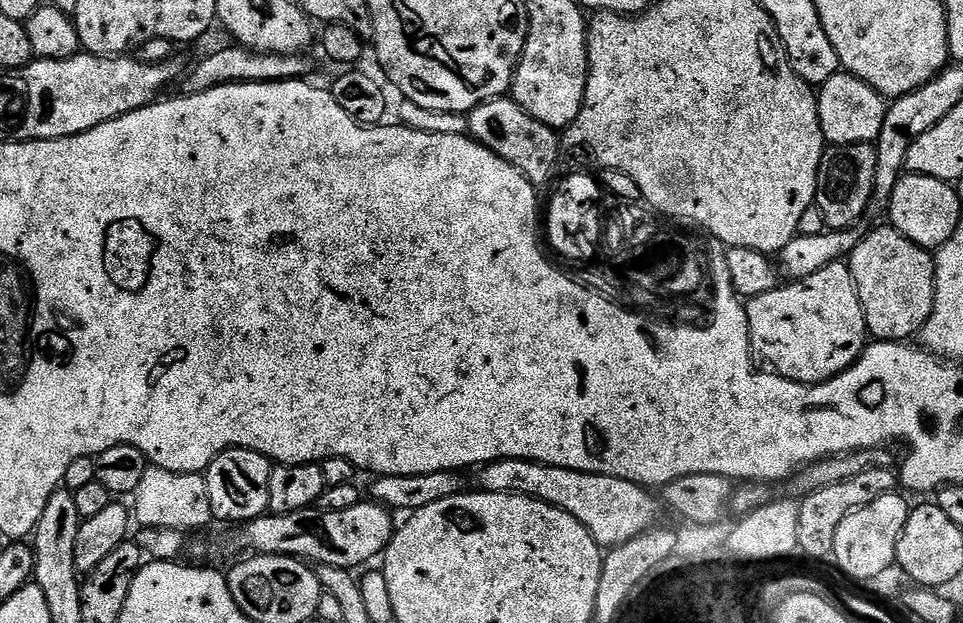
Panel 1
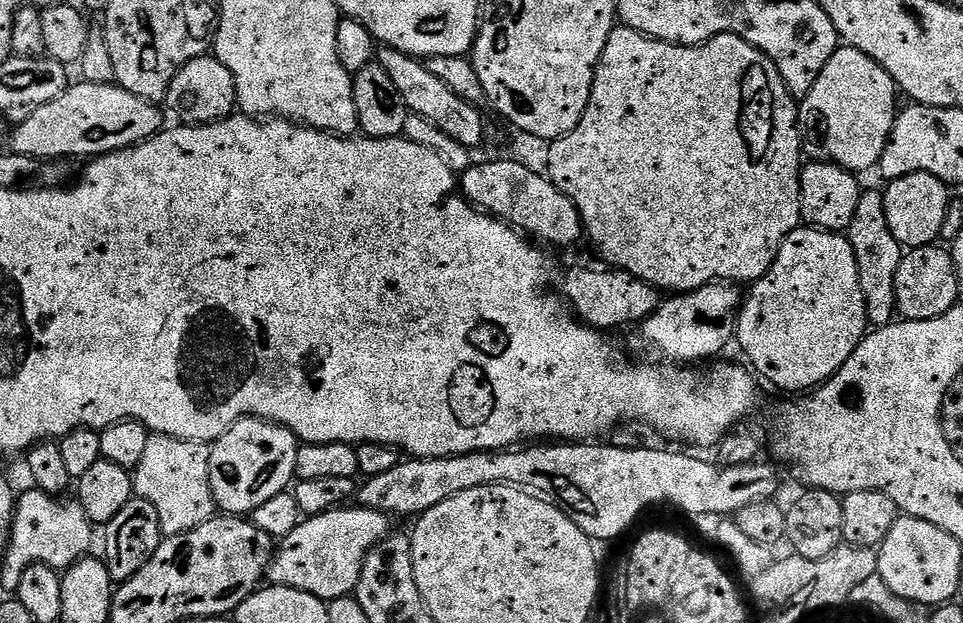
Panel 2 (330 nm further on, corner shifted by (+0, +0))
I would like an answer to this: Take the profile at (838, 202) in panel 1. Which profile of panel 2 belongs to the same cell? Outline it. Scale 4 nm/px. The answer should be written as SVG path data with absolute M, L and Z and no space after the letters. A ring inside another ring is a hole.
M861 191L858 208L846 233L850 246L854 246L854 258L858 262L858 282L862 286L862 298L866 302L868 323L873 329L885 328L893 323L896 311L894 278L900 265L902 249L894 234L890 234L890 222L886 222L886 206L883 191Z

